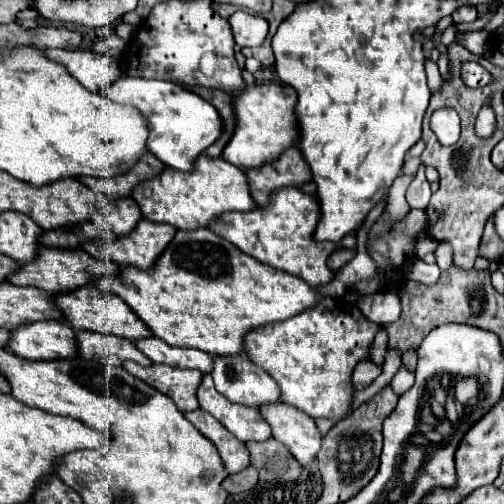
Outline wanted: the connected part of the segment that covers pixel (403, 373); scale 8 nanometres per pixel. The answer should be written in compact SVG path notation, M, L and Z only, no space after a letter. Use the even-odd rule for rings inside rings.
M400 367L398 369L398 373L394 375L394 379L392 379L392 389L398 393L398 395L402 395L404 391L408 391L410 389L410 385L412 385L412 381L414 381L414 371L410 371L408 367Z

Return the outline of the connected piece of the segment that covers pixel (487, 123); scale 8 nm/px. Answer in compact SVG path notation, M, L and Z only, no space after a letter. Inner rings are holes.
M484 107L476 119L476 133L480 137L490 137L494 133L494 125L496 125L496 119L494 119L492 109Z

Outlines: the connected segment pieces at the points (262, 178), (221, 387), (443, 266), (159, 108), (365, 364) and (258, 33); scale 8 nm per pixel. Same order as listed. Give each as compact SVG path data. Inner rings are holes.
M296 147L286 149L278 159L258 167L244 169L248 177L248 187L254 203L260 207L268 205L268 197L278 187L298 187L312 179L312 173Z
M246 355L214 357L214 369L210 375L216 389L234 403L258 407L280 399L276 381Z
M438 243L438 249L434 251L436 255L436 265L440 267L440 271L446 271L448 267L452 267L452 247L446 243Z
M122 75L108 89L104 89L104 93L116 103L132 103L132 107L136 107L148 119L148 151L152 151L164 165L172 169L190 171L194 157L204 153L204 149L220 137L222 121L218 111L196 93L182 89L172 81Z
M362 361L360 365L356 365L356 369L352 373L352 387L354 387L354 391L366 389L380 373L382 373L382 367L378 367L378 365L370 363L370 361Z
M236 11L228 21L232 25L234 41L240 47L258 47L268 33L268 23L262 17L246 11Z

